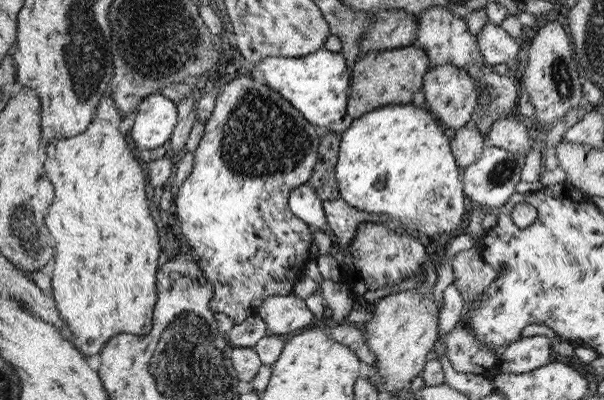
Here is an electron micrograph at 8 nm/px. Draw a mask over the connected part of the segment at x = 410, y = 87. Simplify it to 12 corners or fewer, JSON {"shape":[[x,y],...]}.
{"shape":[[413,45],[367,52],[353,64],[346,103],[425,109],[426,53]]}

